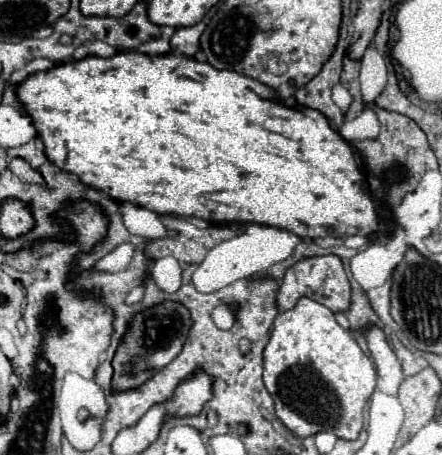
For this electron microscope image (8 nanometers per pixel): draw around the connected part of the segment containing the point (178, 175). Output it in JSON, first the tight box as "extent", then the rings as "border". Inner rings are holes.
{"extent":[16,51,394,237],"border":[[[122,51],[116,53],[108,59],[104,57],[84,57],[78,61],[66,61],[58,63],[48,71],[38,71],[28,75],[18,87],[16,87],[16,97],[26,109],[26,113],[32,119],[32,125],[36,127],[38,137],[44,143],[44,153],[50,159],[52,165],[66,173],[78,175],[78,179],[94,187],[98,191],[108,193],[116,201],[130,201],[134,205],[146,207],[154,213],[160,215],[180,215],[180,217],[200,217],[204,221],[212,223],[260,223],[260,225],[274,225],[282,227],[286,231],[292,231],[300,237],[350,237],[350,235],[362,235],[368,237],[370,233],[376,231],[390,231],[394,225],[392,223],[382,223],[378,213],[380,213],[380,203],[374,201],[370,193],[362,191],[362,181],[364,173],[356,165],[356,159],[352,155],[350,145],[338,135],[336,129],[332,129],[326,121],[326,117],[320,111],[314,109],[290,109],[278,97],[274,91],[260,81],[240,75],[236,71],[218,71],[208,63],[200,63],[192,57],[178,55],[178,53],[166,53],[166,55],[146,55],[138,51]]]}

